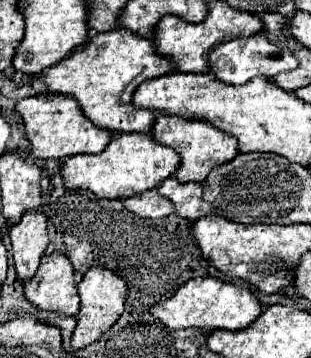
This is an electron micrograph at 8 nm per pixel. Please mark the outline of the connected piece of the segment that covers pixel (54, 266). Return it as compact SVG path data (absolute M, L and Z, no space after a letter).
M58 251L44 255L36 275L26 283L24 295L44 311L74 315L80 305L80 295L68 257Z

